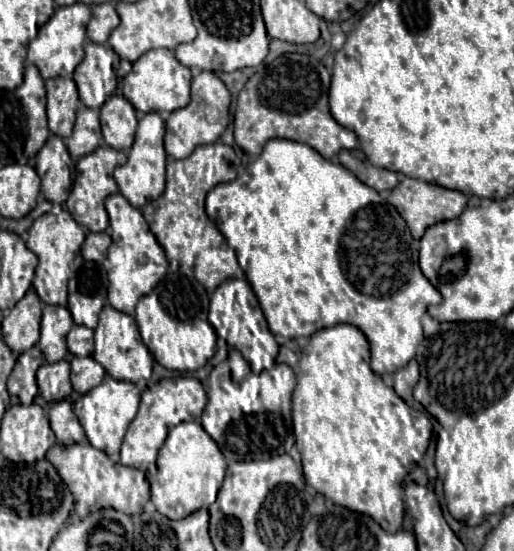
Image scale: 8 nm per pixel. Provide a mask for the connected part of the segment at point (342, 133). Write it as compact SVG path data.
M287 53L255 73L237 97L235 109L235 143L247 153L257 157L269 139L283 137L299 143L307 143L319 151L321 157L331 159L341 149L355 149L357 135L351 129L341 127L329 113L329 83L331 75L321 61Z

